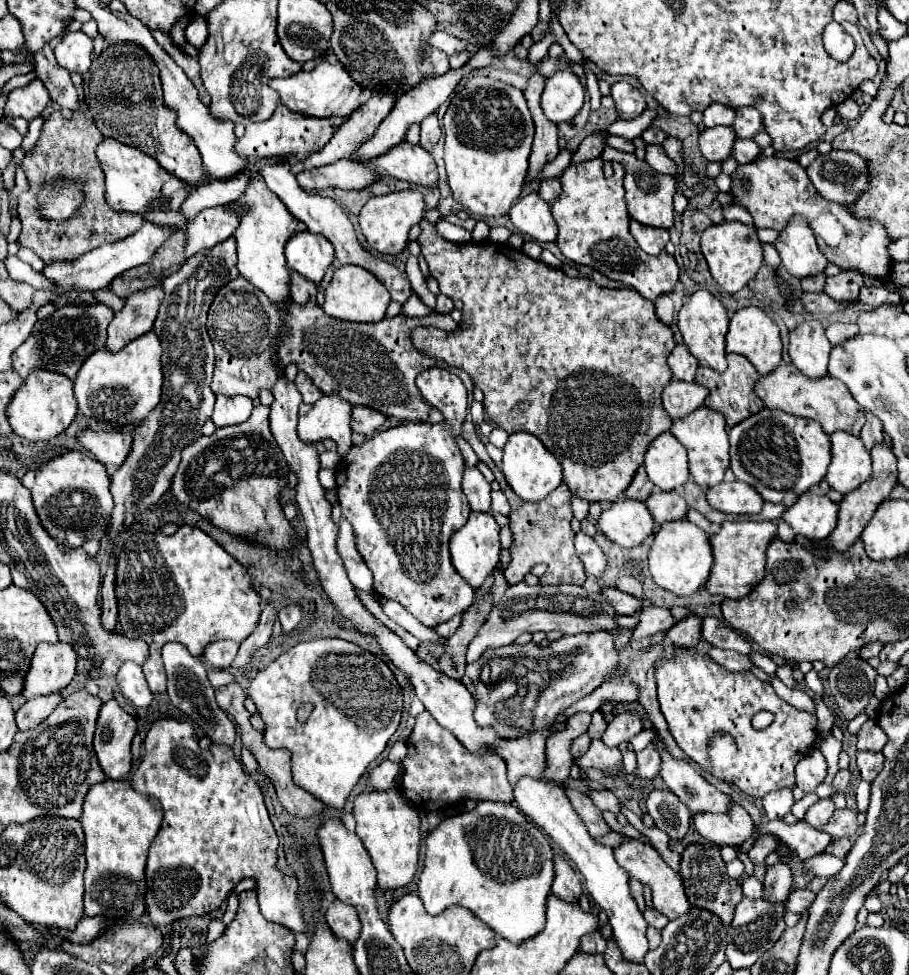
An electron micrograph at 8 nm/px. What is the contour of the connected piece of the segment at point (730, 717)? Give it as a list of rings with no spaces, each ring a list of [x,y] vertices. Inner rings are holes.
[[[681,649],[671,657],[661,657],[655,665],[655,679],[657,687],[661,691],[661,711],[667,719],[669,731],[677,745],[683,749],[687,757],[691,757],[703,771],[711,773],[713,777],[727,781],[735,787],[739,787],[743,793],[751,797],[763,797],[771,791],[779,791],[783,787],[795,785],[795,765],[807,751],[813,747],[817,739],[817,717],[809,715],[805,711],[797,711],[789,703],[777,697],[771,683],[765,683],[757,679],[753,673],[731,673],[725,671],[721,665],[713,663],[711,657],[705,653],[699,653],[695,649]],[[759,711],[771,711],[775,713],[775,721],[765,729],[753,729],[751,719]],[[715,731],[729,733],[735,739],[737,745],[737,757],[725,757],[725,761],[715,761],[707,753],[707,743],[713,737]]]

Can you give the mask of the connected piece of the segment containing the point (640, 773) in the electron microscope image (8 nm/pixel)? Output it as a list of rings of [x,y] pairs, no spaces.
[[[647,745],[641,753],[637,753],[637,767],[635,767],[635,777],[637,779],[655,779],[659,775],[659,753],[653,745]]]

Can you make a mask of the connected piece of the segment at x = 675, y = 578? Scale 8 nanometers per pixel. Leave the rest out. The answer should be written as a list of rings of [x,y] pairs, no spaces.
[[[687,519],[667,521],[661,525],[655,543],[649,551],[649,571],[659,587],[675,595],[693,595],[699,587],[707,583],[711,565],[713,565],[713,551],[709,543],[709,533],[701,531]]]

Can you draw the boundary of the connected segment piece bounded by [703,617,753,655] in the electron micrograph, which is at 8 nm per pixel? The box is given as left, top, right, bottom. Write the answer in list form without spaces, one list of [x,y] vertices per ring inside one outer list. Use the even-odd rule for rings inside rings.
[[[705,617],[703,619],[703,639],[719,649],[731,649],[743,655],[751,655],[753,647],[749,641],[745,641],[735,629],[727,627],[723,621],[715,617]]]

